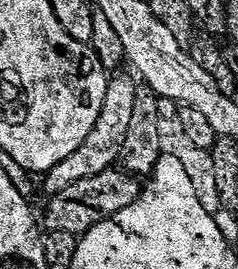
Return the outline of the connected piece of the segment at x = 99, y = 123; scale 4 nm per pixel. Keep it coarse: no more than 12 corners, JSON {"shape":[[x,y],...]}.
{"shape":[[110,79],[83,146],[44,173],[46,193],[114,167],[139,95]]}

